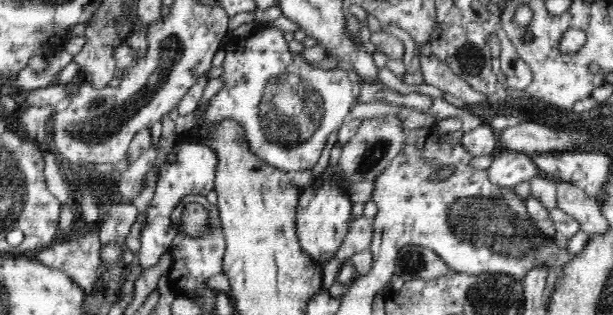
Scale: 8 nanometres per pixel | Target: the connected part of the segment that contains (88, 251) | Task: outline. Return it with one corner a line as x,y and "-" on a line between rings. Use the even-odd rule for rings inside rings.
100,222
75,239
63,240
34,254
34,259
49,267
64,271
87,295
93,292
97,279
105,273
99,251

